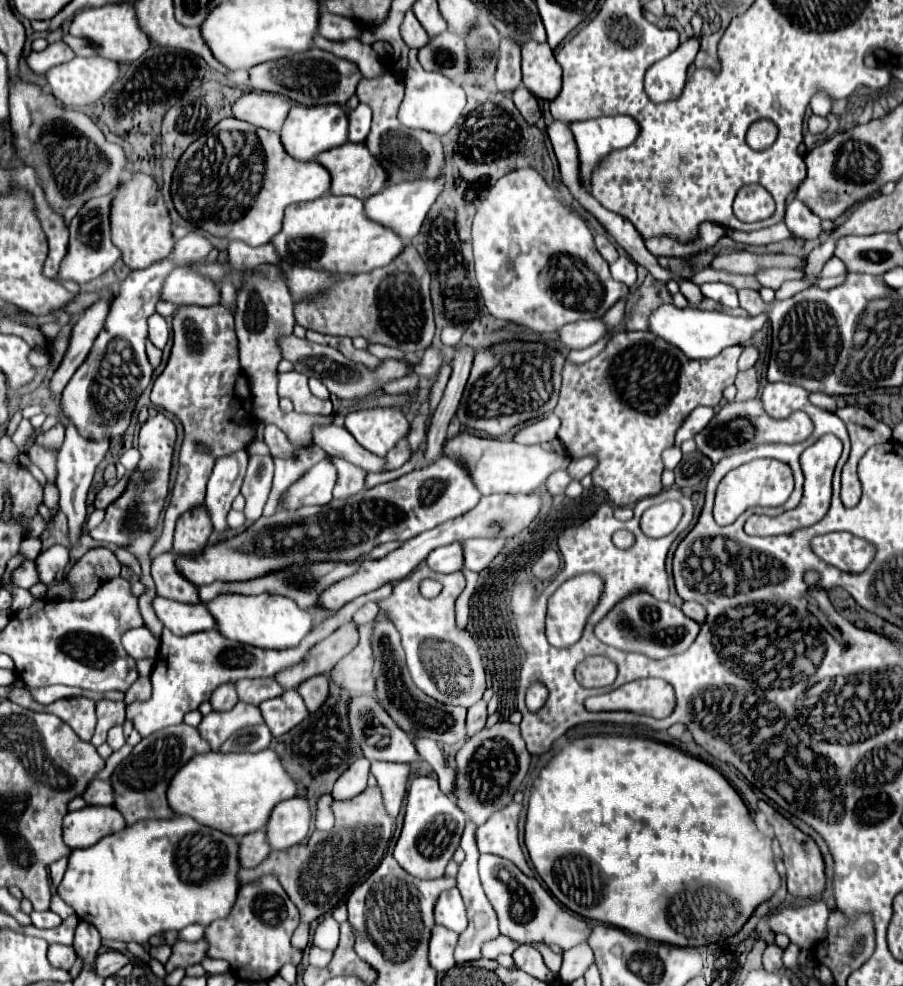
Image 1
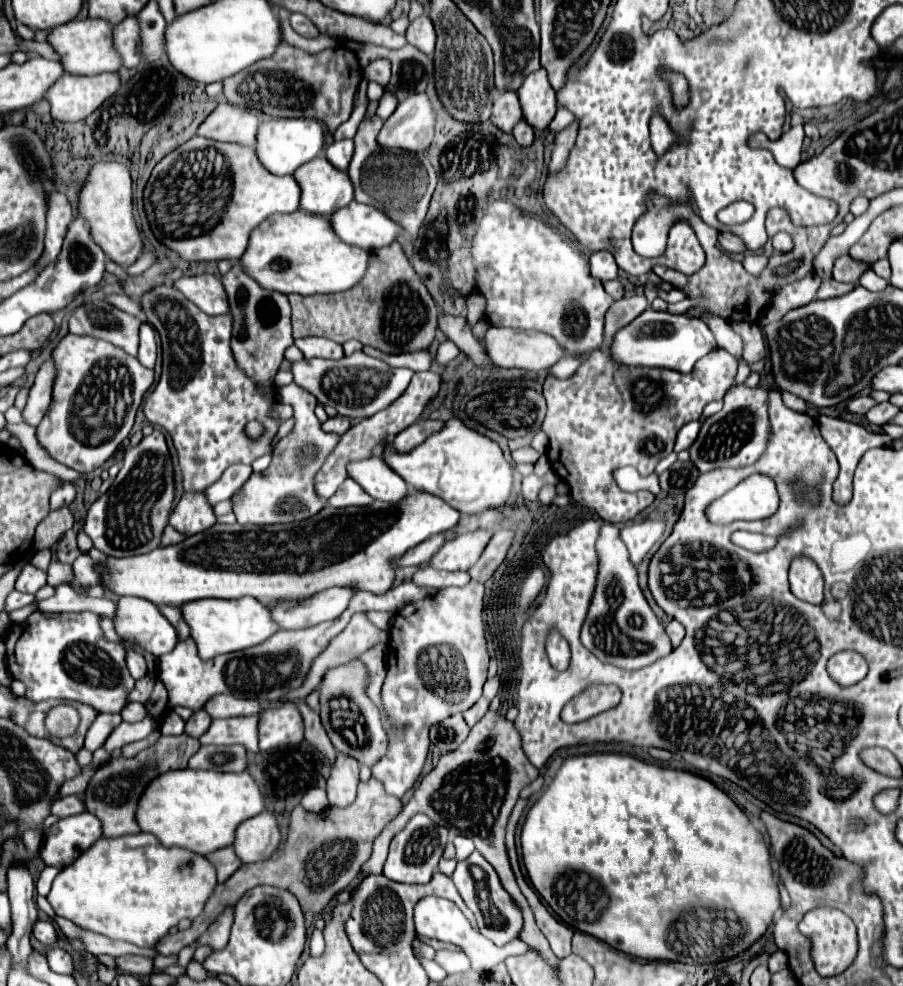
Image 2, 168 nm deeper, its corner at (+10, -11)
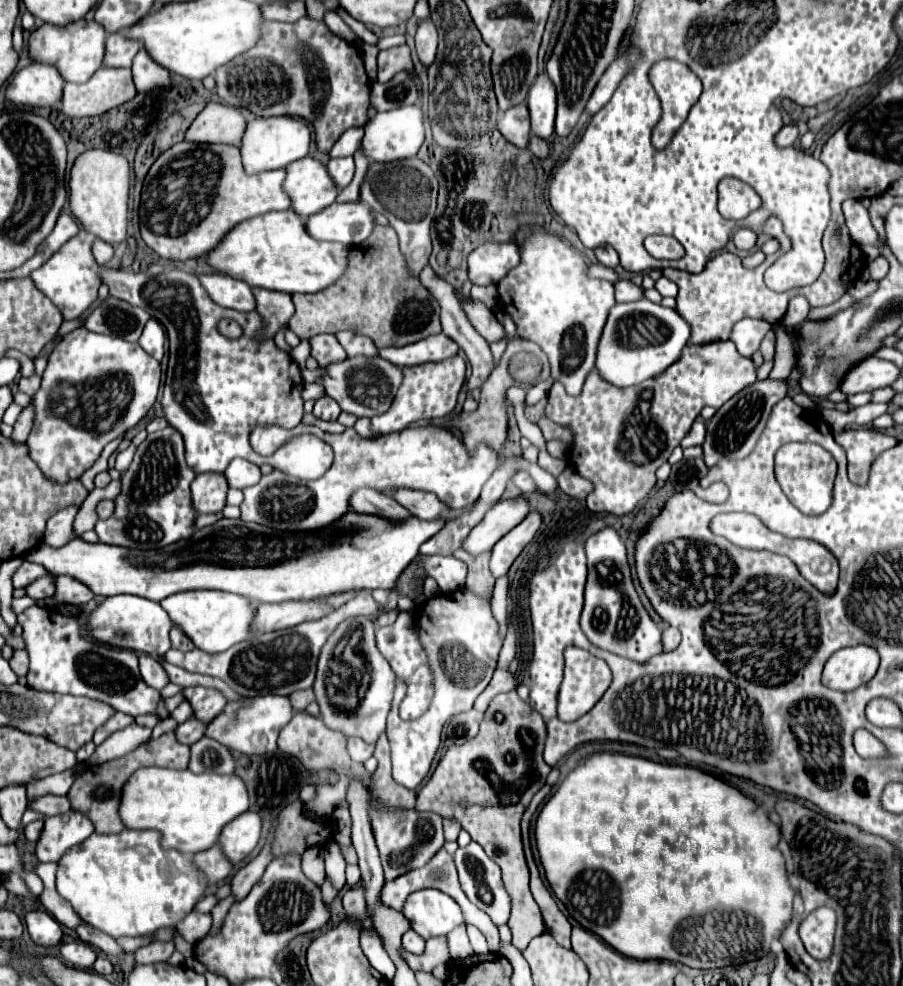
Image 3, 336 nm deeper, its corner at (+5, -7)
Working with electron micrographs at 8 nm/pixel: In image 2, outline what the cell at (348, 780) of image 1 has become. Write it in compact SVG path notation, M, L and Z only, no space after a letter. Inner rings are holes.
M341 752L335 758L335 766L327 780L327 796L331 806L347 806L355 800L359 786L359 762Z

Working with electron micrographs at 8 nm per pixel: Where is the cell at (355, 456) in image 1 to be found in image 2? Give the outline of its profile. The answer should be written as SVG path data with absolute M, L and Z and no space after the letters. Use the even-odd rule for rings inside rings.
M383 458L353 460L347 464L347 474L375 500L399 500L409 492L407 482L393 472Z

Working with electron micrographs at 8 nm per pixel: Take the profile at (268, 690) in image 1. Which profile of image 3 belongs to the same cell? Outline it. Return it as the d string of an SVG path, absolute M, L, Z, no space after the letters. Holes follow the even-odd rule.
M190 686L184 692L184 698L192 704L194 710L194 718L198 718L200 722L208 724L216 714L220 714L220 710L224 708L224 704L228 702L218 690L214 688L202 688L202 686Z

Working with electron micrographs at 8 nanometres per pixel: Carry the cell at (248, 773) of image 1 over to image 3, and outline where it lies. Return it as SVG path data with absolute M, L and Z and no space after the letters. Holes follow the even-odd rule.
M140 768L120 798L120 820L128 830L156 830L162 836L164 850L178 850L194 856L218 842L220 828L248 810L248 792L244 782L234 776L220 774L192 774L190 770L168 768Z

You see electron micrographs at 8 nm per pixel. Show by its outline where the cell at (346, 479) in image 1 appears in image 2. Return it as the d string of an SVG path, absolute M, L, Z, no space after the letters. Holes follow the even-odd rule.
M347 478L341 486L339 492L335 492L329 500L331 506L335 508L345 508L345 506L363 506L363 504L371 504L371 496L367 492L363 492L363 488L353 482L351 478Z

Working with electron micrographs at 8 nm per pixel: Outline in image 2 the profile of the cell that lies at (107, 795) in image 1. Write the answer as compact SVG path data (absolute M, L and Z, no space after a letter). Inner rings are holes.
M63 796L51 806L51 812L57 814L59 818L81 814L81 812L85 812L85 802L81 796Z

